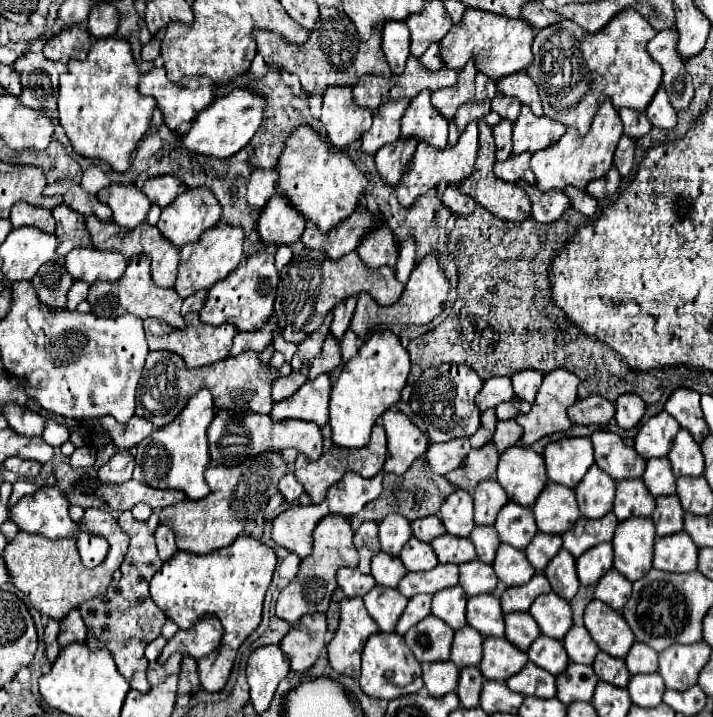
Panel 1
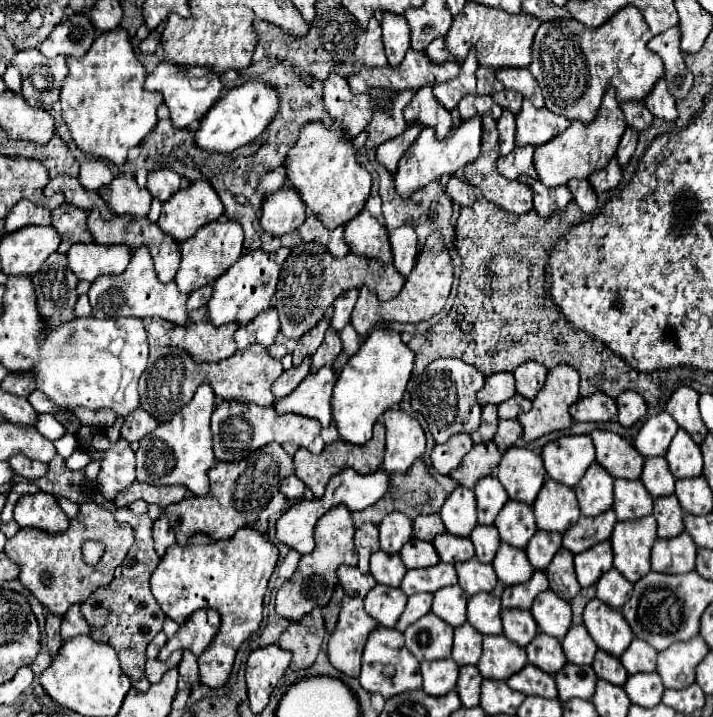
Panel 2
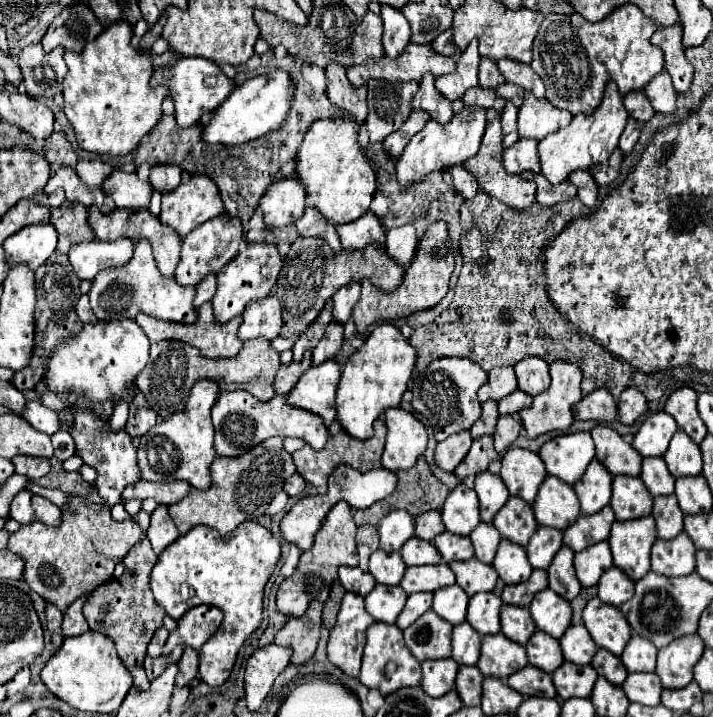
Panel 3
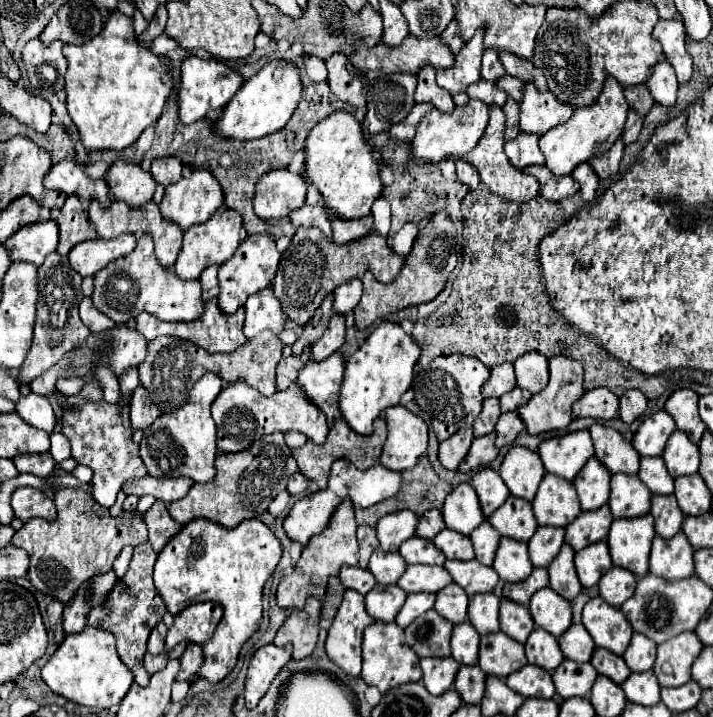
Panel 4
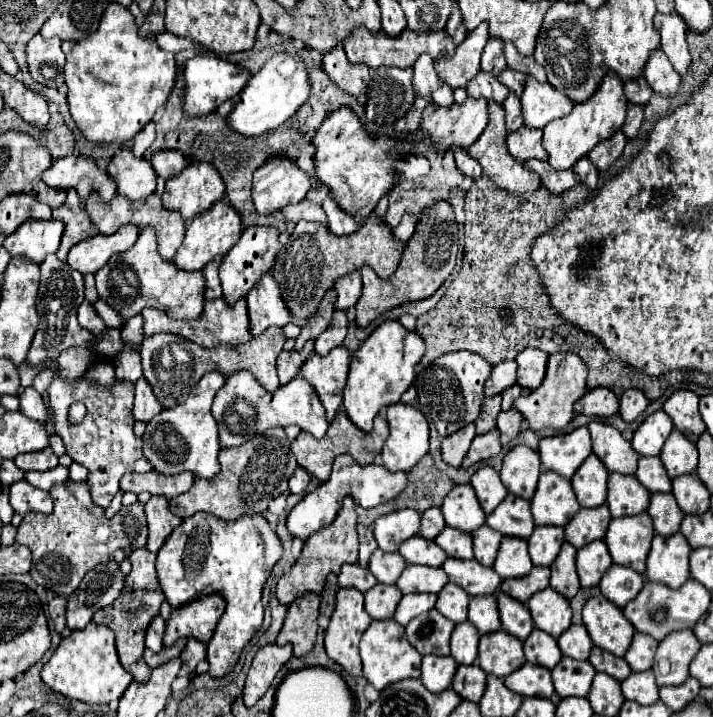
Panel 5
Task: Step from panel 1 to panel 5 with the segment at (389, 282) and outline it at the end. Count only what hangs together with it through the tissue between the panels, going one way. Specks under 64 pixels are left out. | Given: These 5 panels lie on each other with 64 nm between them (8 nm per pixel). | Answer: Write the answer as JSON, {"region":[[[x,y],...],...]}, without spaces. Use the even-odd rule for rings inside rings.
{"region":[[[374,212],[354,234],[348,236],[336,236],[326,224],[318,222],[314,232],[290,236],[288,244],[276,256],[274,278],[290,312],[294,316],[308,318],[312,316],[312,312],[316,312],[322,296],[334,286],[338,276],[348,274],[350,270],[360,270],[364,264],[368,264],[380,278],[388,278],[396,270],[402,250],[404,244],[396,240],[392,228],[386,222],[378,222]]]}

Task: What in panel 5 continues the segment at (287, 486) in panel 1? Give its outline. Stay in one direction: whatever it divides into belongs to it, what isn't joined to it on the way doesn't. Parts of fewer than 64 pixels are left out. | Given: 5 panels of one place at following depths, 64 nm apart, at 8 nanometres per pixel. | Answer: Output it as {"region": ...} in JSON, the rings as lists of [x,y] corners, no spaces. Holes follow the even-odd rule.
{"region":[[[298,466],[298,468],[294,470],[292,478],[290,478],[290,492],[292,492],[292,494],[304,492],[304,488],[308,486],[308,482],[310,482],[310,474],[308,474],[302,466]]]}

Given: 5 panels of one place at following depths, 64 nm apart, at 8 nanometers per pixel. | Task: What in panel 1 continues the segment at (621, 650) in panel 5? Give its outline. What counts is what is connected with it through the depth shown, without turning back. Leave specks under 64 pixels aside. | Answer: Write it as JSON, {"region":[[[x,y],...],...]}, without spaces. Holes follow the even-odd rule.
{"region":[[[592,600],[586,606],[584,626],[600,650],[616,658],[624,658],[634,642],[634,634],[624,616],[600,600]]]}

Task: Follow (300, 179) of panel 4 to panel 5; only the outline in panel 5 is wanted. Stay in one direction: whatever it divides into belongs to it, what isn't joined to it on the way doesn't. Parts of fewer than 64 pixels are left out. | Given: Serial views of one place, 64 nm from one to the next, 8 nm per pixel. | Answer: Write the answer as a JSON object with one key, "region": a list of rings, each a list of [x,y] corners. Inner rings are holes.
{"region":[[[284,154],[272,156],[254,172],[252,200],[260,214],[270,214],[286,204],[300,202],[308,190],[310,176]]]}

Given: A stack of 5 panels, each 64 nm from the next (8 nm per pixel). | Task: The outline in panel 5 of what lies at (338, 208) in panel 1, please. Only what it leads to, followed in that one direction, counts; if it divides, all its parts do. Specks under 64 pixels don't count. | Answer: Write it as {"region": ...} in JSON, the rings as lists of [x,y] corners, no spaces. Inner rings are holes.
{"region":[[[342,106],[332,112],[314,136],[314,158],[316,158],[316,176],[318,180],[334,192],[336,202],[342,210],[354,218],[368,218],[380,198],[384,198],[390,188],[396,184],[398,174],[394,164],[408,156],[414,148],[414,142],[396,140],[390,136],[372,136],[362,126],[352,108]]]}

